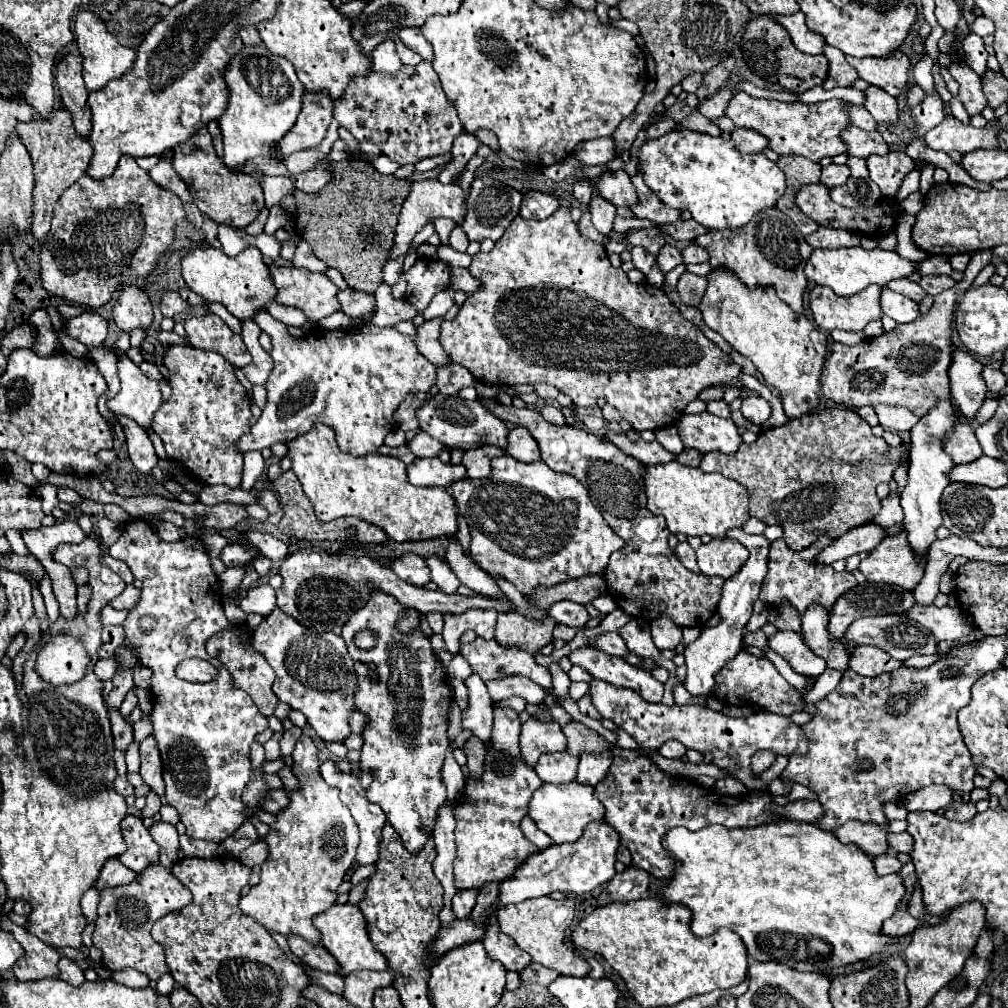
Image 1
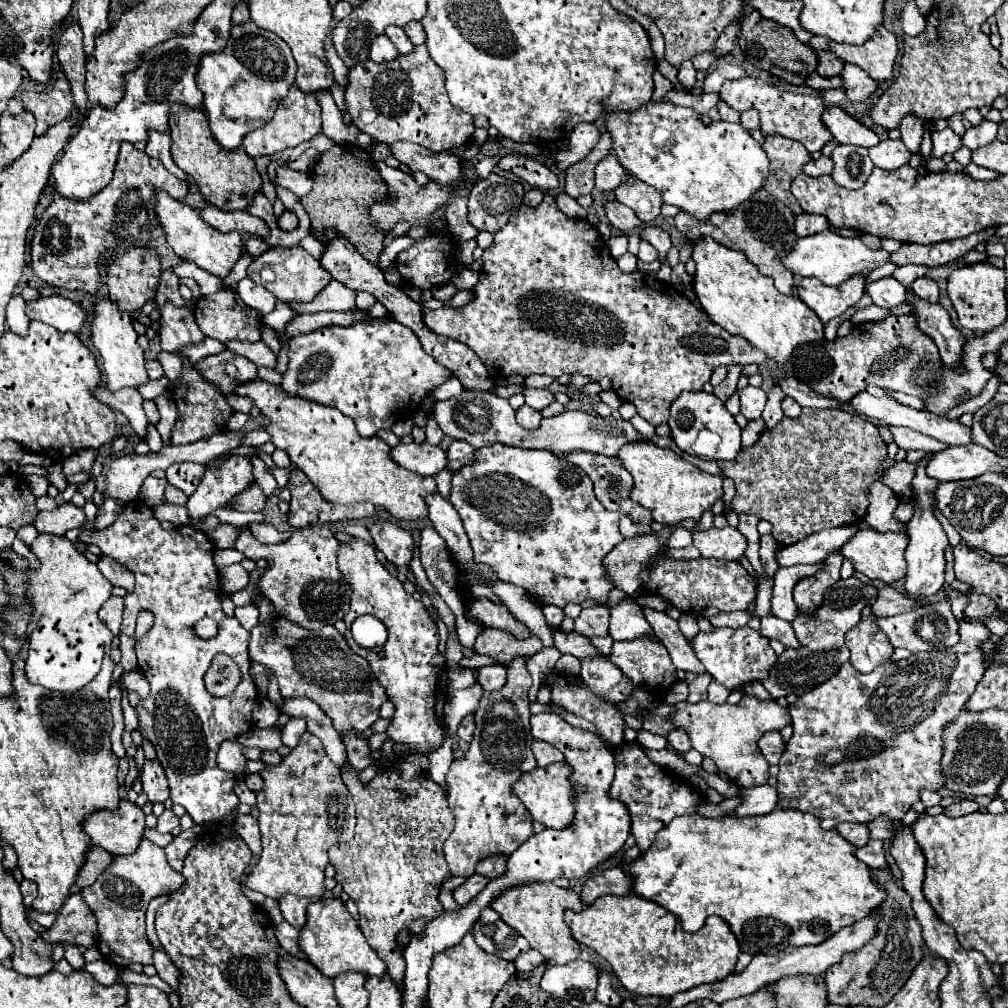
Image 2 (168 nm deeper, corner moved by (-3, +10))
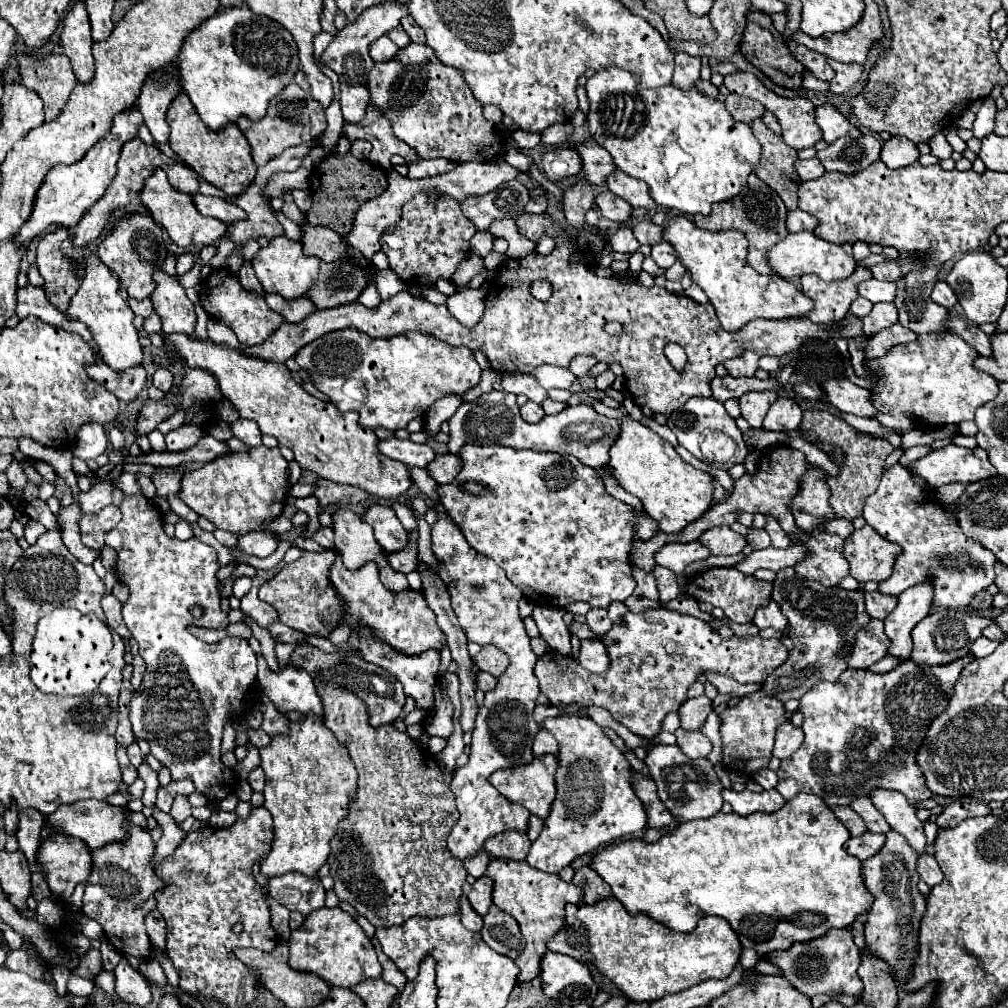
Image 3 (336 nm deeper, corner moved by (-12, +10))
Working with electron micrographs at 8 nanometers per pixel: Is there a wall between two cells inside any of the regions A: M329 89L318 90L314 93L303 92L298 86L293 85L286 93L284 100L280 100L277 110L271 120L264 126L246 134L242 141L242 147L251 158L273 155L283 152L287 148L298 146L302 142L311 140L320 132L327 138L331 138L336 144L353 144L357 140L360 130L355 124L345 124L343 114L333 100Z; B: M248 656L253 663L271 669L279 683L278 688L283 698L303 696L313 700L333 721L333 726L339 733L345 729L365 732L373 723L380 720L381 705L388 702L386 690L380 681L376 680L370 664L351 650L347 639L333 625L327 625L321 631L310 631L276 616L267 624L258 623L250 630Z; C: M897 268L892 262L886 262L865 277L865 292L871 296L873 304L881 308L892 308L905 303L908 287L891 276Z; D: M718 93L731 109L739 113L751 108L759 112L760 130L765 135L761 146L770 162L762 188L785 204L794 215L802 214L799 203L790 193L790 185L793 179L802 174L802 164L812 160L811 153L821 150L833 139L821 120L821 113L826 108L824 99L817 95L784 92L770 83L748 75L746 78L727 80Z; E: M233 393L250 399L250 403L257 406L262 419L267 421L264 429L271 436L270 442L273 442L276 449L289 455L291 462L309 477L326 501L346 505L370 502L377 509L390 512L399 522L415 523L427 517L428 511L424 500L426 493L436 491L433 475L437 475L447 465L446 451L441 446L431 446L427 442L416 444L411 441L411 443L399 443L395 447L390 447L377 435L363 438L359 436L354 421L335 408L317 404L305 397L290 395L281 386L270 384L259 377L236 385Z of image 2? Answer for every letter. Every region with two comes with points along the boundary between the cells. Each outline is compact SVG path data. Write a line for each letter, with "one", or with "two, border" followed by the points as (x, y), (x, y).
A: two, border (314, 93), (320, 107), (320, 127), (322, 131)
B: one
C: two, border (890, 276), (871, 281), (866, 287)
D: two, border (765, 135), (771, 133), (784, 135), (798, 141), (810, 153)
E: two, border (390, 447), (389, 457), (398, 465), (416, 473), (432, 477)

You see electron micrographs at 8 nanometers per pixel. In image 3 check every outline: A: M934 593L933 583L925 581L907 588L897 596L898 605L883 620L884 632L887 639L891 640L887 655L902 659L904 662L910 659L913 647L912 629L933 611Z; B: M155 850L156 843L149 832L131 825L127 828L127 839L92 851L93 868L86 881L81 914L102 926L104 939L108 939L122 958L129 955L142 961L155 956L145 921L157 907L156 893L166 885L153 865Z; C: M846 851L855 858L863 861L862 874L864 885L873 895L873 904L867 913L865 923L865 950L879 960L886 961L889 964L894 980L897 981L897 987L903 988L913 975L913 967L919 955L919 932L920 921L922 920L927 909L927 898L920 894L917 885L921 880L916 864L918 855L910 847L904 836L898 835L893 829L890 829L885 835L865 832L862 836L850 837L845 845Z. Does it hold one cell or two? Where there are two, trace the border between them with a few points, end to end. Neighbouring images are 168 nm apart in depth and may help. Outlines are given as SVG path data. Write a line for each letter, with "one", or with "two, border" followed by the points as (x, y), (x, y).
A: one
B: one
C: two, border (885, 835), (885, 842), (880, 849), (874, 855), (862, 860)

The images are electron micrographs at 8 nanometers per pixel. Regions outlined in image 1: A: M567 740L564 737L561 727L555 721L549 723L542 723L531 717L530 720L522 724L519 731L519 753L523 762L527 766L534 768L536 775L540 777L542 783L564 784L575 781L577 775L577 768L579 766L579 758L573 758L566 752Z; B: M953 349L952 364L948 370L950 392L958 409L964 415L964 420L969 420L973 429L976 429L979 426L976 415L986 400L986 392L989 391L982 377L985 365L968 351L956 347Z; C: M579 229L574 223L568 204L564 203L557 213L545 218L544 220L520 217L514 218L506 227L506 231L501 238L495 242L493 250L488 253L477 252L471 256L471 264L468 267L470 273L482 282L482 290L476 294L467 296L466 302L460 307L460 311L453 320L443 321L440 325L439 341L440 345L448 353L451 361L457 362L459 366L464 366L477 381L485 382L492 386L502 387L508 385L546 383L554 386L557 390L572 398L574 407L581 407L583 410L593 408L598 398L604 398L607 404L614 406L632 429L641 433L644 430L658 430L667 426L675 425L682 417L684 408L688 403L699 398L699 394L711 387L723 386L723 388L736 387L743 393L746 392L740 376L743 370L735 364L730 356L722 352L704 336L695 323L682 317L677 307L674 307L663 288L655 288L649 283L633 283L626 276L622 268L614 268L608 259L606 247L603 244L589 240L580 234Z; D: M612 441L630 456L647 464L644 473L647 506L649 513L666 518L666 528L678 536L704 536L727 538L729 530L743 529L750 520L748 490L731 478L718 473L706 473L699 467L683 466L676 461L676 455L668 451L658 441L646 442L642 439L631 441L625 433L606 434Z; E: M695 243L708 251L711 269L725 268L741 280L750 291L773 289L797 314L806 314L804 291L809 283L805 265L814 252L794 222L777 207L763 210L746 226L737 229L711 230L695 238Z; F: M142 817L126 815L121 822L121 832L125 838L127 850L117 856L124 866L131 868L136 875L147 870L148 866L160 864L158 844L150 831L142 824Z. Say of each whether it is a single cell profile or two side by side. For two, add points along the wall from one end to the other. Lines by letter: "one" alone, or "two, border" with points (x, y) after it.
A: two, border (565, 751), (558, 750), (543, 753), (534, 767)
B: one
C: one
D: two, border (675, 461), (661, 463), (647, 465)
E: one
F: one

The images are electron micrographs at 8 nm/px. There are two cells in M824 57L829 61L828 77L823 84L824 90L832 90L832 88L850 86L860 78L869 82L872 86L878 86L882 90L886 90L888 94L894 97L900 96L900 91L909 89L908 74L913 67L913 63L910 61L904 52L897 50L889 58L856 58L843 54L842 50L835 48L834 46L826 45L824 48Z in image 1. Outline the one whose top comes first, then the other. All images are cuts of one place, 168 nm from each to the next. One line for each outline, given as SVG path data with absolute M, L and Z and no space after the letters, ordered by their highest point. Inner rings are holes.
M826 45L824 48L824 57L829 61L828 77L823 84L824 90L832 88L850 86L860 78L858 72L846 61L847 54L834 46Z
M897 50L889 58L856 58L847 55L846 61L858 72L860 79L886 90L894 97L900 96L900 91L909 89L908 74L913 67L904 52Z

